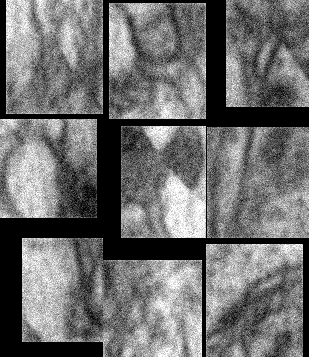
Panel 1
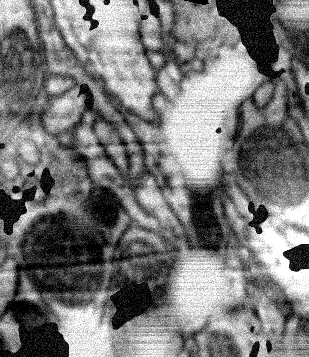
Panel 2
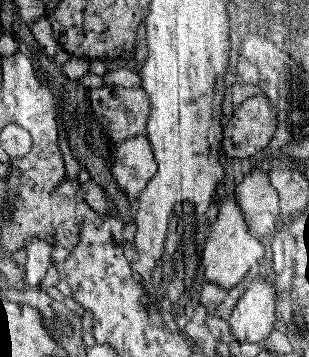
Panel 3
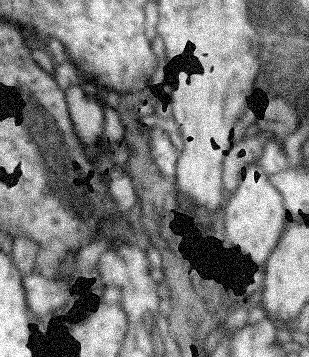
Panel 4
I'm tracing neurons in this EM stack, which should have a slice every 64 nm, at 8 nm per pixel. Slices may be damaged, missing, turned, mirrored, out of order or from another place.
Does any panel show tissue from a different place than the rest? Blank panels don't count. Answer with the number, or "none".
2

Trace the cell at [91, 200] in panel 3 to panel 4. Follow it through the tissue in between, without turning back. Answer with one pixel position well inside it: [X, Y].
[123, 189]

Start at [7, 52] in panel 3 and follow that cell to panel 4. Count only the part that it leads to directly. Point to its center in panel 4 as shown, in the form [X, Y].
[41, 57]

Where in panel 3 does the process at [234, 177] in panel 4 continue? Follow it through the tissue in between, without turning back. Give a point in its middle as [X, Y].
[250, 131]

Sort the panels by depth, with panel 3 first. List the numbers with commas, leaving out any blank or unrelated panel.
3, 1, 4

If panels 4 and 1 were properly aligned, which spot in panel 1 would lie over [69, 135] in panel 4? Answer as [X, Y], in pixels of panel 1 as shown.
[249, 160]

